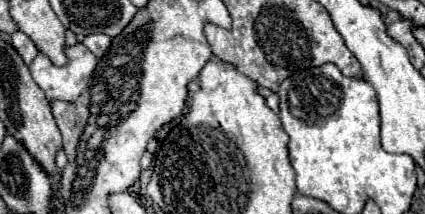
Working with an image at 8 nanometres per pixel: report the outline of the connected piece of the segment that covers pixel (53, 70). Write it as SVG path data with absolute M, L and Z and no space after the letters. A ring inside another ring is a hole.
M84 44L66 46L68 64L66 66L54 66L48 56L40 54L30 64L30 72L34 82L44 90L48 100L76 100L82 90L88 86L88 80L96 68L96 56L84 48Z

